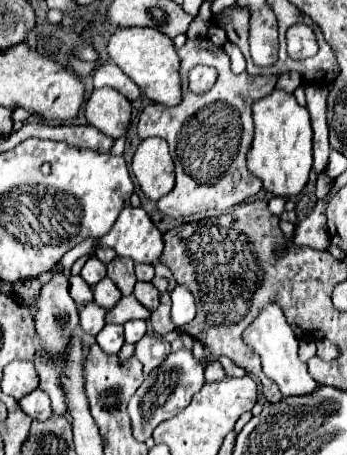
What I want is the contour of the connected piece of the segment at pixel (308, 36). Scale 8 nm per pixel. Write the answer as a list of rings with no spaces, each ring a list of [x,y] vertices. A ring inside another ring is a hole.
[[[296,23],[286,31],[286,43],[288,43],[288,55],[292,59],[306,59],[316,55],[318,43],[316,35],[310,25],[306,23]]]

